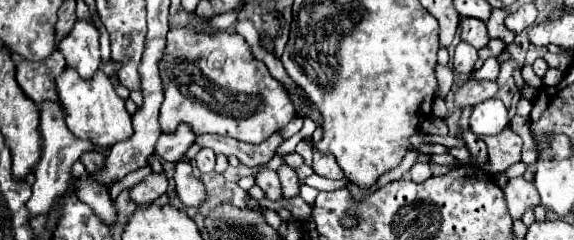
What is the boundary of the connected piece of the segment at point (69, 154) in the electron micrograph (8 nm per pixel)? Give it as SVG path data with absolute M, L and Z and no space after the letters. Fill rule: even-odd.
M46 100L40 104L40 134L42 134L42 158L38 162L38 168L34 168L34 182L32 182L32 196L28 200L28 212L30 212L30 218L38 216L38 214L46 214L54 200L58 196L62 196L62 192L66 192L68 188L68 182L70 182L70 168L72 164L88 150L96 150L90 142L84 142L84 140L78 140L68 128L66 128L66 122L64 122L64 114L62 114L62 108L58 102L52 102L52 100Z

